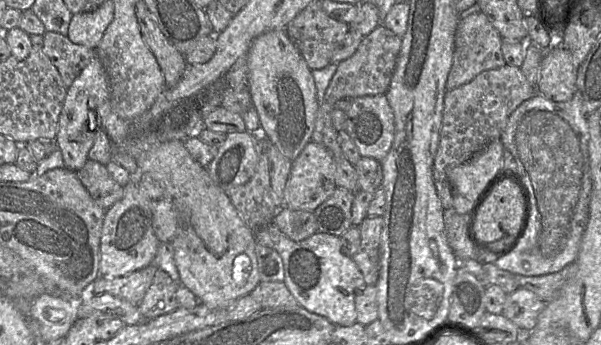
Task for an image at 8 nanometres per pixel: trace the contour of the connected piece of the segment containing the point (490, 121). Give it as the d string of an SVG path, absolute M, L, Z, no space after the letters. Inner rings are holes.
M508 64L483 71L469 83L447 90L440 139L433 163L433 181L444 210L453 208L453 190L447 176L449 169L467 162L492 141L500 139L509 116L536 93L536 86L527 81L520 67Z

